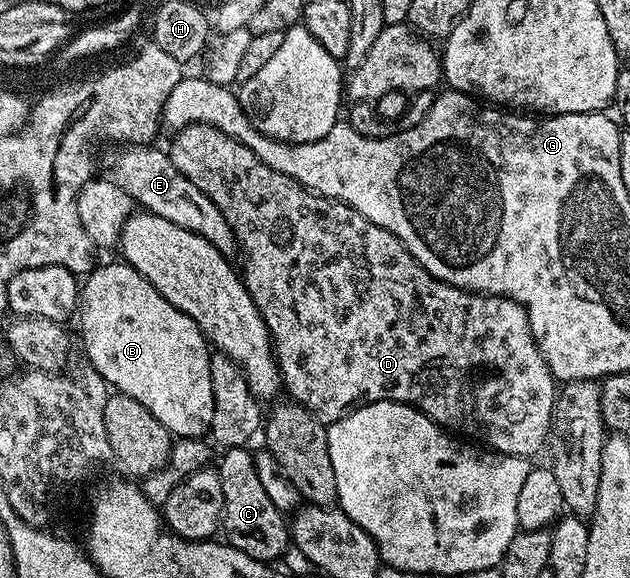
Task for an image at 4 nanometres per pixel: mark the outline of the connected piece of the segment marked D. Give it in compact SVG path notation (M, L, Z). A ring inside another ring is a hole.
M191 122L188 126L179 127L175 134L176 139L172 142L172 148L170 147L174 167L192 180L221 209L232 225L235 237L240 242L244 241L244 254L248 257L248 263L244 266L244 274L242 270L243 284L250 292L264 322L268 325L276 359L280 363L283 387L296 397L293 399L299 405L305 406L321 422L331 424L342 420L349 410L354 410L357 406L367 406L364 398L375 398L377 402L406 402L427 414L439 426L452 432L459 432L461 435L469 434L469 436L464 436L479 440L485 447L495 450L497 454L533 456L532 454L538 453L543 448L544 437L548 434L548 425L551 427L554 422L558 382L552 377L542 352L536 347L536 341L528 323L528 312L524 307L498 294L469 292L460 289L459 286L451 286L449 282L442 282L439 278L433 278L432 273L425 270L416 261L416 257L389 230L366 220L366 216L358 213L353 206L348 206L345 202L337 202L335 198L324 198L323 195L308 190L301 182L293 180L289 174L279 174L278 171L271 170L246 144L237 138L231 138L217 126L206 122ZM304 250L321 250L322 252L340 250L340 254L332 258L332 266L324 270L324 278L320 278L320 282L312 282L312 278L304 278ZM320 346L324 346L324 366L316 366L316 350L320 350Z

